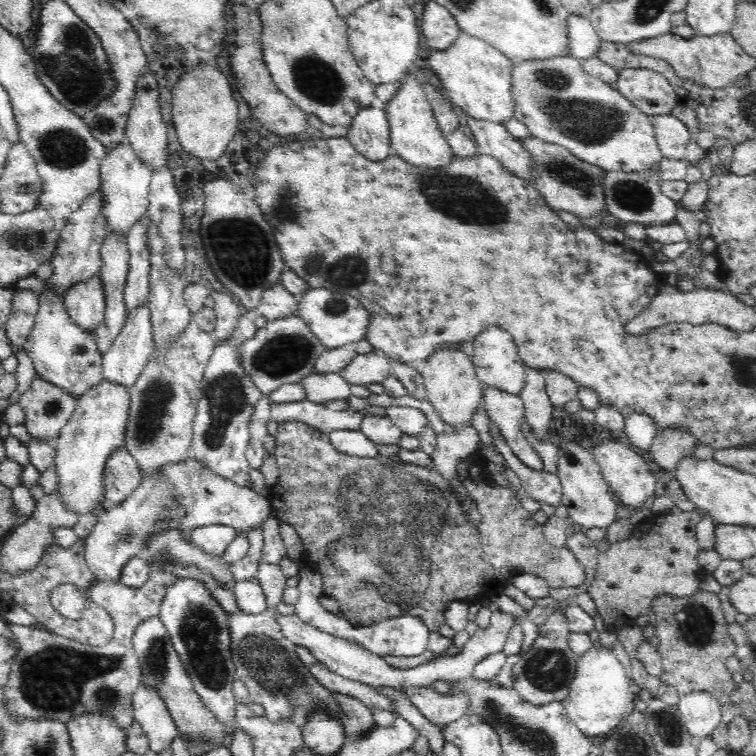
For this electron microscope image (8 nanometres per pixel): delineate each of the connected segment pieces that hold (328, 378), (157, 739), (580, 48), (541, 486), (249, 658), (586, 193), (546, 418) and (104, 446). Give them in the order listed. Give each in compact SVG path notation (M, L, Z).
M312 371L301 380L306 400L322 404L329 400L350 398L350 383L337 372Z
M140 683L133 695L135 720L148 735L152 752L162 752L178 737L178 726L158 689L152 684Z
M570 14L569 52L577 59L595 56L603 41L589 18Z
M490 418L490 437L494 443L494 449L506 459L510 468L517 474L521 484L528 494L537 502L546 502L550 506L558 506L561 503L562 483L558 475L547 470L534 470L522 463L508 446L502 436L500 427Z
M260 562L256 579L266 595L266 610L255 615L226 612L235 677L245 684L251 702L266 710L265 718L272 720L272 723L294 720L294 723L302 726L317 705L324 705L333 716L340 719L341 711L331 696L333 692L323 688L307 666L299 660L298 646L284 636L276 621L277 604L283 600L283 594L288 587L286 575L279 564Z
M528 137L521 143L533 153L536 160L538 184L535 184L546 203L554 211L565 211L578 216L580 219L598 219L603 225L616 230L623 230L627 224L612 222L606 216L606 202L603 188L602 170L590 163L586 163L570 154L558 145L544 142L536 137Z
M525 366L526 382L519 392L525 408L525 419L533 428L533 433L543 440L549 438L550 420L552 420L553 404L546 390L544 370Z
M103 377L98 384L91 385L82 396L77 397L76 408L60 431L60 436L53 441L56 449L55 468L58 475L57 491L60 493L64 504L70 509L79 512L80 515L94 510L102 498L105 498L103 487L103 472L106 461L114 451L125 446L126 425L129 419L131 407L131 396L129 387L125 384L118 384L117 381Z

